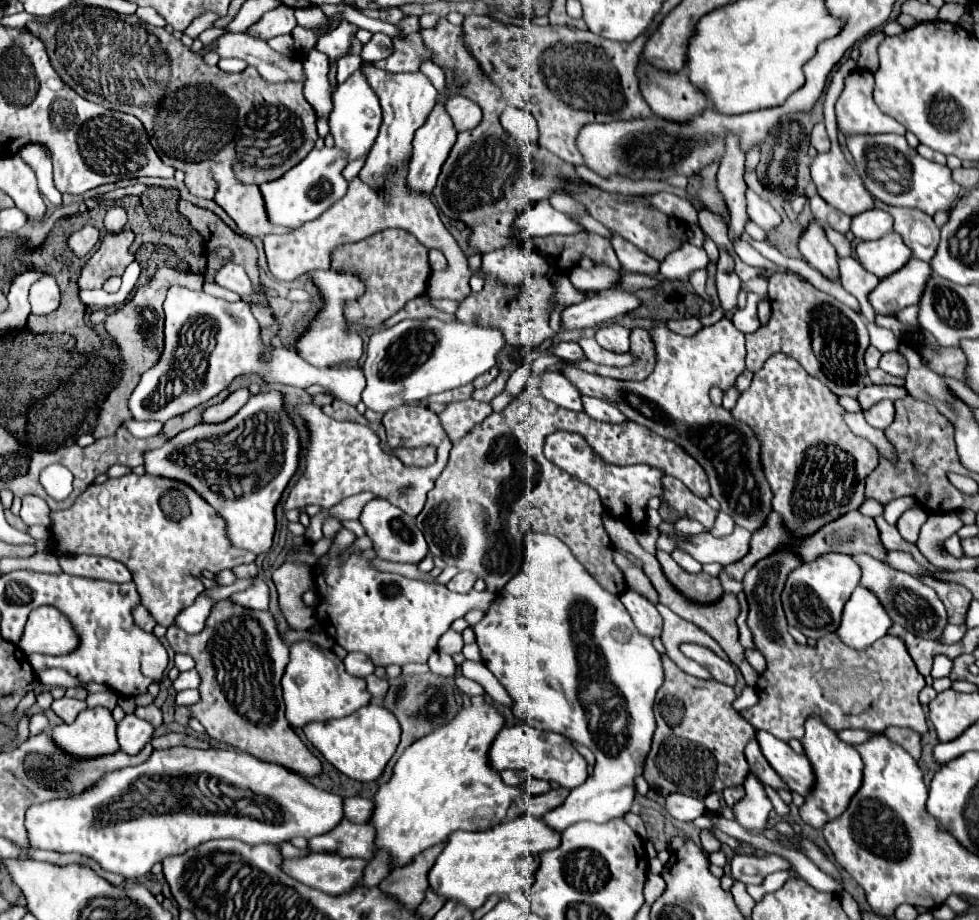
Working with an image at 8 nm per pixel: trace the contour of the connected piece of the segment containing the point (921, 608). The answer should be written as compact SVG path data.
M855 554L853 560L859 564L859 568L863 572L859 584L863 588L871 588L871 592L875 592L875 596L879 596L879 602L883 604L883 608L887 608L887 614L891 616L891 620L895 624L899 624L899 626L907 628L907 632L913 632L915 636L921 636L927 640L937 640L943 634L943 628L947 624L947 614L945 614L945 606L939 600L939 596L935 594L935 590L921 584L917 578L907 576L907 572L887 568L885 562L873 558L871 554Z

